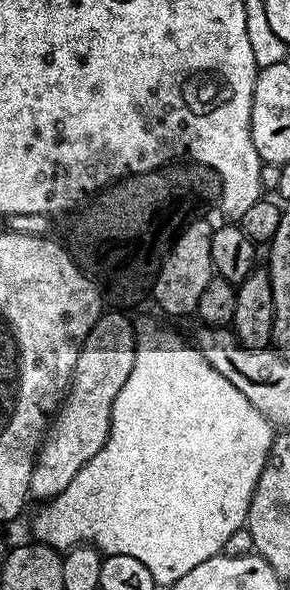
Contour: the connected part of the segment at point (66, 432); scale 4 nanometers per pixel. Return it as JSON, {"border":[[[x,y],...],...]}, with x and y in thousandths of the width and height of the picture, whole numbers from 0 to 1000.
{"border":[[[410,524],[379,525],[359,525],[321,558],[307,558],[307,571],[293,571],[279,585],[266,619],[245,634],[245,654],[190,698],[162,736],[148,739],[107,803],[110,847],[193,846],[238,824],[238,815],[252,815],[252,808],[279,802],[297,785],[321,781],[321,775],[348,768],[376,741],[390,680],[403,680],[417,653],[431,653],[431,646],[445,646],[445,632],[459,632],[472,580],[472,559],[424,536],[434,532]]]}

